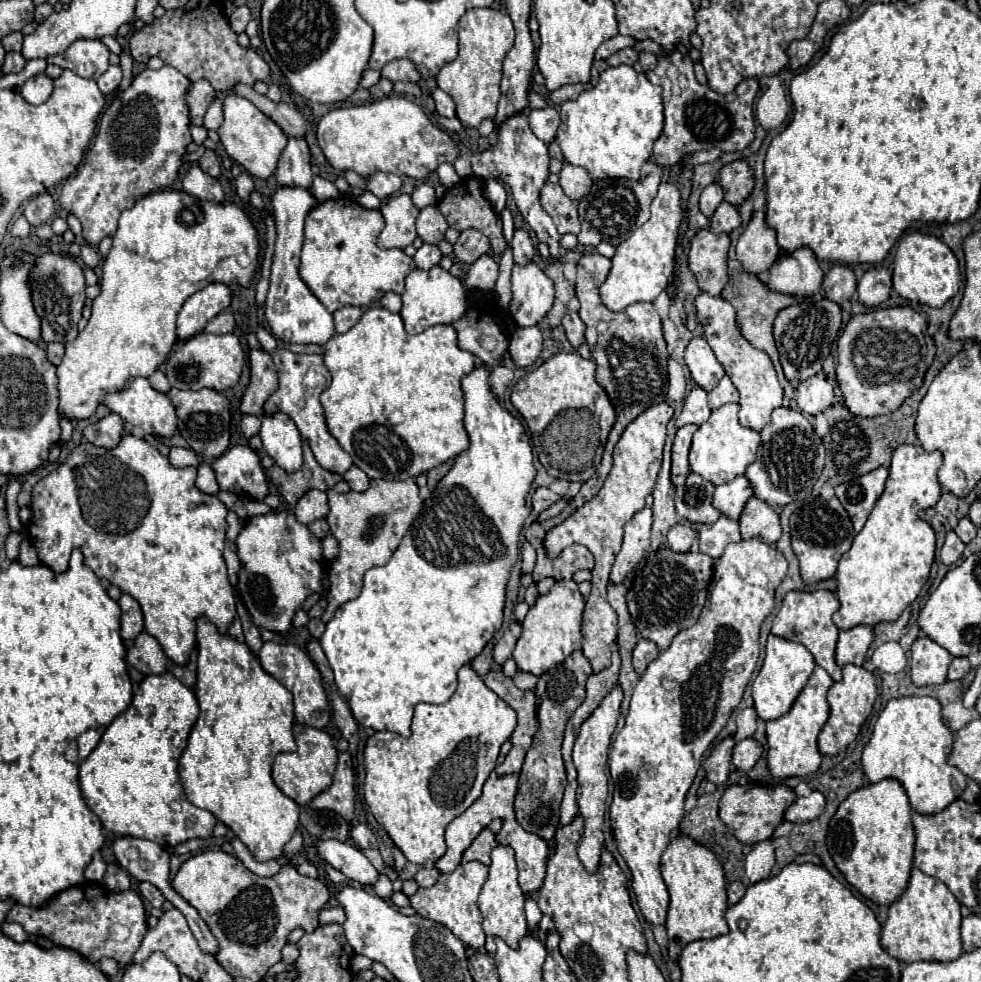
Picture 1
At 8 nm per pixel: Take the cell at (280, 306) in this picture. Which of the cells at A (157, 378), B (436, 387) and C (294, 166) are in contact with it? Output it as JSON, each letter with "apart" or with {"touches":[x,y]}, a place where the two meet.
{"A":"apart","B":{"touches":[329,339]},"C":{"touches":[294,186]}}

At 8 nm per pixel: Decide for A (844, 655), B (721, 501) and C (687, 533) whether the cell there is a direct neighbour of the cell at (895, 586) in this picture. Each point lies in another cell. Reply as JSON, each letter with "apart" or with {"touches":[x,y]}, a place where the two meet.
{"A":{"touches":[856,625]},"B":"apart","C":"apart"}

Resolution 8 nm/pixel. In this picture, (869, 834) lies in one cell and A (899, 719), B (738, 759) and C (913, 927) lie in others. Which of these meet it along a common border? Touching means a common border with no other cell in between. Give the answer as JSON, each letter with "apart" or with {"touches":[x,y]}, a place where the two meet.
{"A":{"touches":[901,785]},"B":"apart","C":{"touches":[905,888]}}

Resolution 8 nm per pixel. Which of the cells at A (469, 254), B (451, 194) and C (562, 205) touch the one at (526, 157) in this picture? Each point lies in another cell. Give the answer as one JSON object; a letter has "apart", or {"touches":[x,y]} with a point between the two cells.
{"A":"apart","B":{"touches":[479,177]},"C":{"touches":[546,211]}}

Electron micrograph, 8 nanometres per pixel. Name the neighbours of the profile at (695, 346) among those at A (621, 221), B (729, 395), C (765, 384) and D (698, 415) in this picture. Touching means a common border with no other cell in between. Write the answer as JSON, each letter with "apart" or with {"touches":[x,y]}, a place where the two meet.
{"A":"apart","B":{"touches":[717,384]},"C":{"touches":[714,355]},"D":{"touches":[702,388]}}

